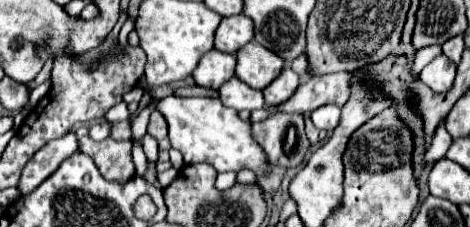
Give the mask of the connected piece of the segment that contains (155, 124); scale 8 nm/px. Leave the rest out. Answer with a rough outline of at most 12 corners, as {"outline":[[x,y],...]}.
{"outline":[[151,113],[147,133],[157,141],[167,137],[163,117]]}

